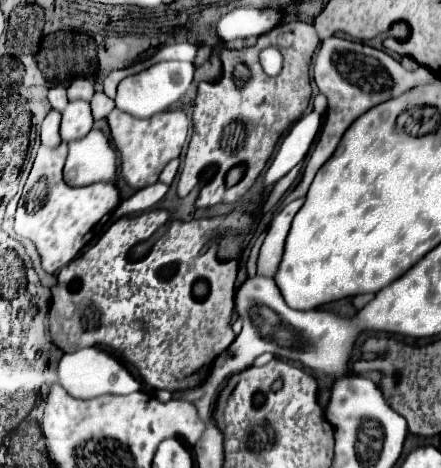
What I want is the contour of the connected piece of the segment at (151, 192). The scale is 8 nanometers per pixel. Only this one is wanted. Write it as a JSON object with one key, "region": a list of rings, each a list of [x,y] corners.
{"region":[[[155,182],[143,190],[137,190],[131,198],[123,200],[117,210],[115,210],[115,216],[121,218],[125,214],[133,214],[133,212],[143,212],[143,210],[149,210],[153,208],[165,194],[167,194],[169,186],[163,184],[163,182]]]}

